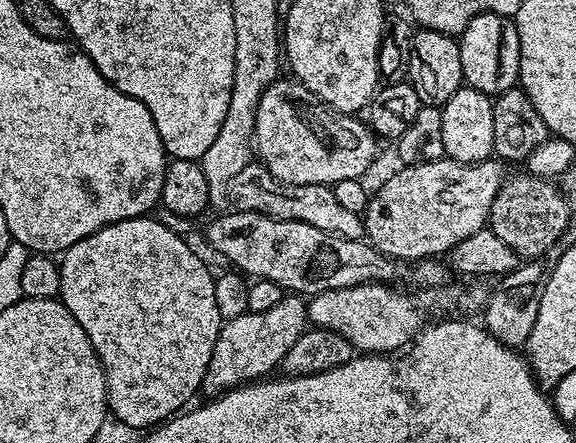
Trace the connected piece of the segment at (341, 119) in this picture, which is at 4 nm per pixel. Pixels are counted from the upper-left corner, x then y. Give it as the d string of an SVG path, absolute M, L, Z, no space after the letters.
M279 78L262 91L256 110L252 145L257 159L283 184L339 186L338 184L344 183L345 180L354 180L357 176L364 175L373 166L374 155L378 152L379 141L373 131L363 121L362 125L357 115L336 112L321 102L311 102L307 96L305 86L290 78Z

